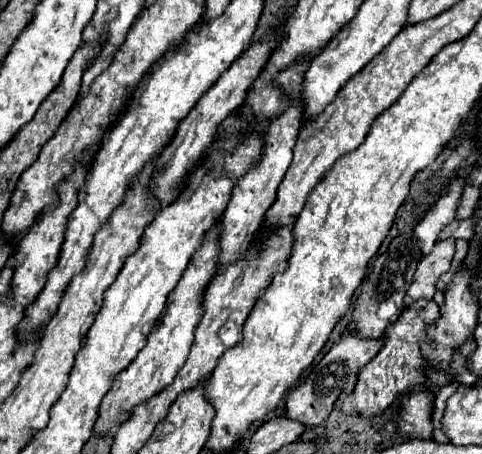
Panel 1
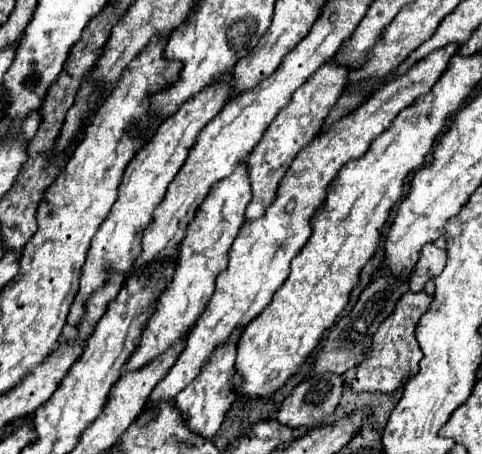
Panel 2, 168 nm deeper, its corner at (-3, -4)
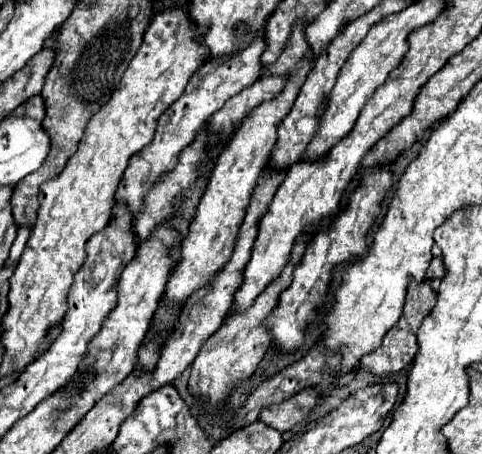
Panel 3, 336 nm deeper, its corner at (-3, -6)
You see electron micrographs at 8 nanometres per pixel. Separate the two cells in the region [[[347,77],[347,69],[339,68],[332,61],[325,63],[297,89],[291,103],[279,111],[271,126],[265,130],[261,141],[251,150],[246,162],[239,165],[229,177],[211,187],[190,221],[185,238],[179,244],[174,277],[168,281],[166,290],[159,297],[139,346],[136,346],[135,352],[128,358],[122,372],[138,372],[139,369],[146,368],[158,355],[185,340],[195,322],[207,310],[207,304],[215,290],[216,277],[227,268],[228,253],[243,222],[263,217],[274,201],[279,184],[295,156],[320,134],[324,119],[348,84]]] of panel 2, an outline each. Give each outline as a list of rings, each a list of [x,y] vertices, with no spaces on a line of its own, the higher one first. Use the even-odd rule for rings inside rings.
[[[332,61],[325,63],[305,81],[302,87],[297,89],[291,98],[291,103],[283,107],[273,119],[271,126],[267,127],[263,138],[251,150],[245,162],[252,191],[251,202],[244,211],[245,222],[256,221],[263,217],[271,202],[274,201],[279,184],[287,174],[295,156],[320,134],[324,119],[348,84],[347,77],[347,69],[339,68]]]
[[[245,163],[239,165],[229,177],[211,187],[195,217],[190,221],[185,238],[179,244],[174,277],[168,281],[166,290],[159,297],[155,312],[152,312],[142,333],[139,346],[136,346],[135,352],[128,358],[122,372],[138,372],[139,369],[146,368],[158,355],[185,340],[195,322],[203,316],[214,293],[216,277],[227,268],[228,253],[245,222],[244,211],[251,198],[252,191]]]

